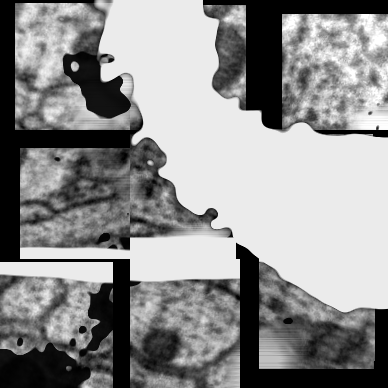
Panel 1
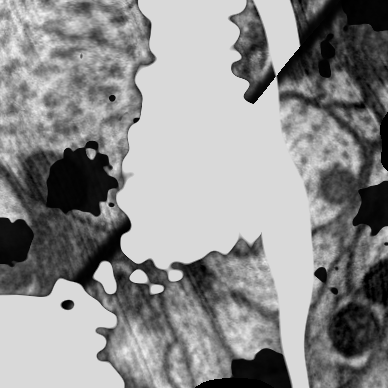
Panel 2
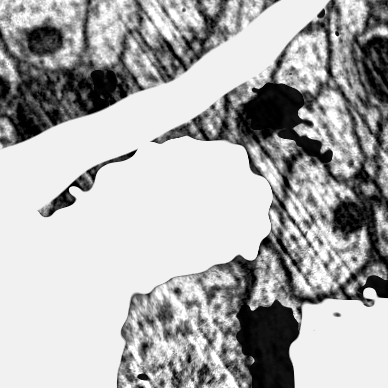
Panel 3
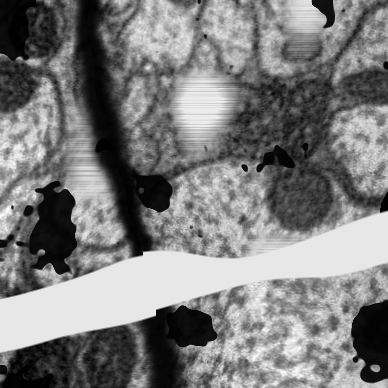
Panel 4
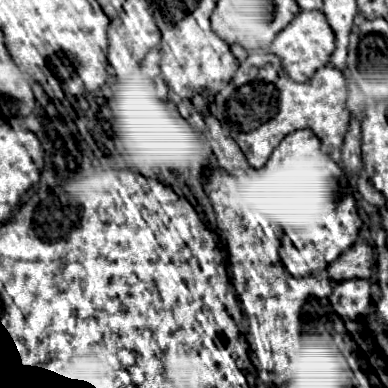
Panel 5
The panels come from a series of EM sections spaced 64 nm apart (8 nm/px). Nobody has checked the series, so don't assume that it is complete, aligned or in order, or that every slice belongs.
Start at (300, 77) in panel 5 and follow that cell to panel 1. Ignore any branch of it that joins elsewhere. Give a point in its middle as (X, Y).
(27, 298)

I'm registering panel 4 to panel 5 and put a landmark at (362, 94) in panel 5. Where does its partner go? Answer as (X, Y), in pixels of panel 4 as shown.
(51, 68)

